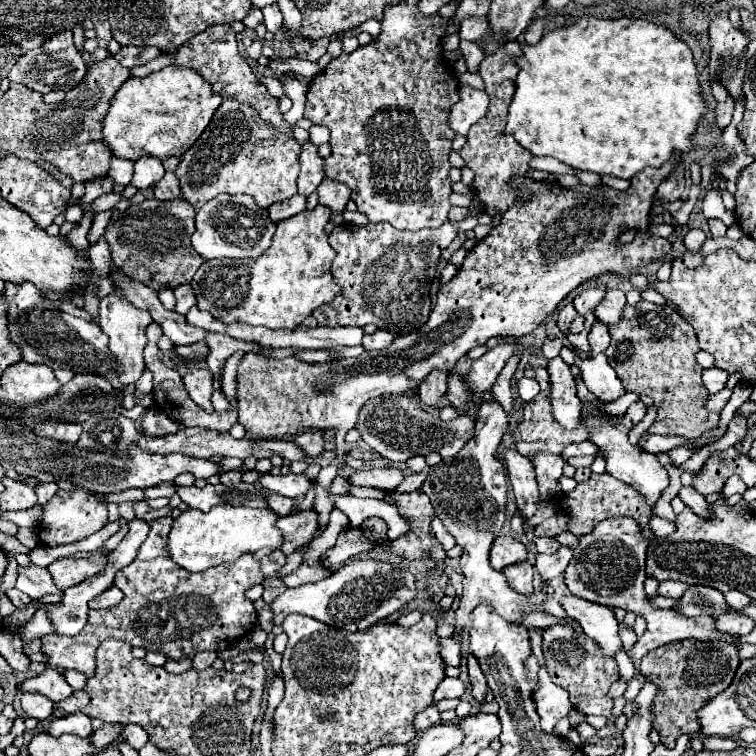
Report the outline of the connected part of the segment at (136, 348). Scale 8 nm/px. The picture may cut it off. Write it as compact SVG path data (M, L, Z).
M114 285L114 291L108 297L100 299L100 329L110 337L110 351L118 359L116 371L120 373L120 383L124 385L134 385L142 371L144 371L144 359L142 359L142 349L146 345L146 327L152 323L152 315L136 305L132 305L126 297L124 291Z

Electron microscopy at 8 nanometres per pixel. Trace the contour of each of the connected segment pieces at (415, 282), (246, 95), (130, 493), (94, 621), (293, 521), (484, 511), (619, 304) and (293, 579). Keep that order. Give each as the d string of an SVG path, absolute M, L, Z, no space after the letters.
M446 221L438 229L400 231L388 223L368 223L364 227L338 225L332 229L328 241L336 251L332 275L342 285L342 293L332 303L322 305L312 315L318 325L364 327L374 323L378 329L394 335L416 331L430 315L430 285L436 277L436 267L442 249L456 237L456 229Z
M212 25L204 33L198 33L196 37L192 37L192 41L188 41L186 45L182 45L178 49L174 63L182 65L182 67L190 67L190 69L194 67L212 85L214 93L218 93L222 97L234 97L238 101L254 105L258 109L260 117L270 121L278 131L292 131L290 125L282 119L282 113L278 109L278 99L268 93L266 85L256 79L248 61L240 55L238 43L236 43L236 33L230 25Z
M127 489L114 494L107 494L102 497L106 503L120 504L126 501L144 501L145 495L141 489Z
M172 517L152 521L152 529L136 559L116 573L114 585L124 593L120 605L106 611L90 611L88 625L80 635L56 637L52 633L42 637L42 653L46 655L48 665L76 669L86 677L92 677L94 653L104 639L122 639L132 647L180 659L194 657L198 651L222 651L234 647L256 627L256 607L244 593L250 585L262 583L260 563L252 555L244 555L232 563L202 573L188 573L186 569L180 569L166 551L172 521Z
M314 509L308 511L296 511L290 517L280 517L276 521L276 527L284 533L284 553L292 553L294 549L302 547L310 539L314 539L314 533L318 531L318 513Z
M480 401L480 417L476 417L476 431L472 441L464 445L454 457L442 459L438 465L430 467L428 479L424 481L422 489L428 493L430 503L436 511L436 517L444 521L456 543L464 549L460 557L460 569L464 573L464 591L460 599L460 609L456 611L456 639L460 639L460 629L468 623L468 615L480 603L486 603L495 608L495 612L506 621L516 623L524 613L538 611L536 603L546 601L542 591L534 593L532 597L524 597L514 593L502 571L496 571L488 563L488 553L494 539L500 535L500 529L506 521L506 471L500 461L494 459L502 435L508 427L508 415L504 413L502 405L496 401Z
M612 289L612 291L606 291L606 295L604 295L604 299L598 303L594 315L596 315L596 319L600 319L602 323L616 323L616 321L620 321L624 307L626 307L624 291Z
M312 543L310 549L304 553L302 565L294 573L284 577L286 587L298 587L298 585L304 585L304 583L314 583L314 581L326 579L332 571L330 571L330 567L322 567L318 557L320 557L320 553L316 551L316 545Z

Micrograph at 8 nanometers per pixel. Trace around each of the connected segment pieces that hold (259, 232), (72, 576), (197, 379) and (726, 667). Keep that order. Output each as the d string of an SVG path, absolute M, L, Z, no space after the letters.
M218 195L196 213L196 231L192 235L192 247L204 259L260 257L270 247L274 231L276 231L276 225L268 217L268 211L258 207L252 201L252 197L248 197L248 195Z
M84 557L84 559L58 559L52 565L48 565L48 571L54 577L54 583L58 583L58 589L68 589L72 585L78 585L90 575L96 575L104 569L106 557Z
M192 367L184 375L184 385L188 389L188 395L206 411L214 411L210 403L210 395L214 391L212 387L212 373L206 367Z
M696 639L674 641L664 647L654 649L642 657L640 671L642 675L656 683L660 693L654 699L654 729L660 733L662 745L672 749L680 735L694 735L700 731L696 721L696 709L700 709L710 697L724 691L740 665L738 647L730 643L702 643Z

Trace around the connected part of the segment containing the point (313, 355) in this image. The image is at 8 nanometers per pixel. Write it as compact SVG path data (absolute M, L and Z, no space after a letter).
M300 351L298 357L304 361L310 361L310 363L324 363L324 361L334 359L334 357L330 357L328 351Z

